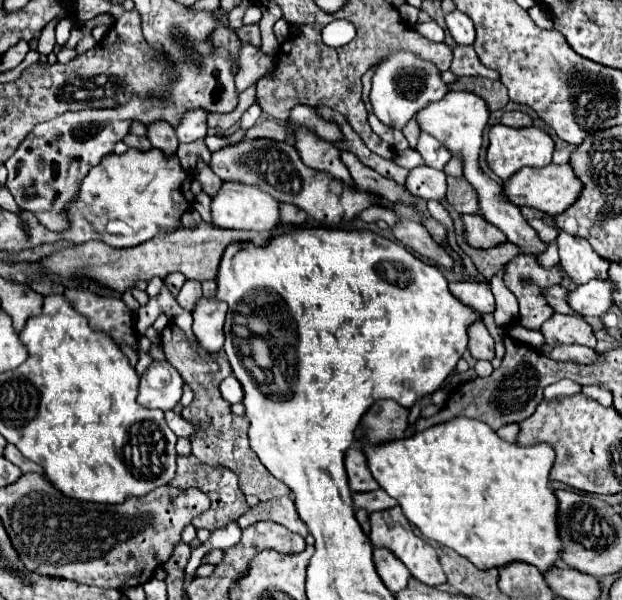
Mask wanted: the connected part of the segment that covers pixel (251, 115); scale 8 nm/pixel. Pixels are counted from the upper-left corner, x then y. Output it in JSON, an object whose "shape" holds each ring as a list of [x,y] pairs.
{"shape":[[[254,103],[244,115],[242,115],[242,119],[240,119],[240,129],[250,129],[256,121],[258,121],[258,117],[260,117],[260,107],[258,107],[258,103]]]}

